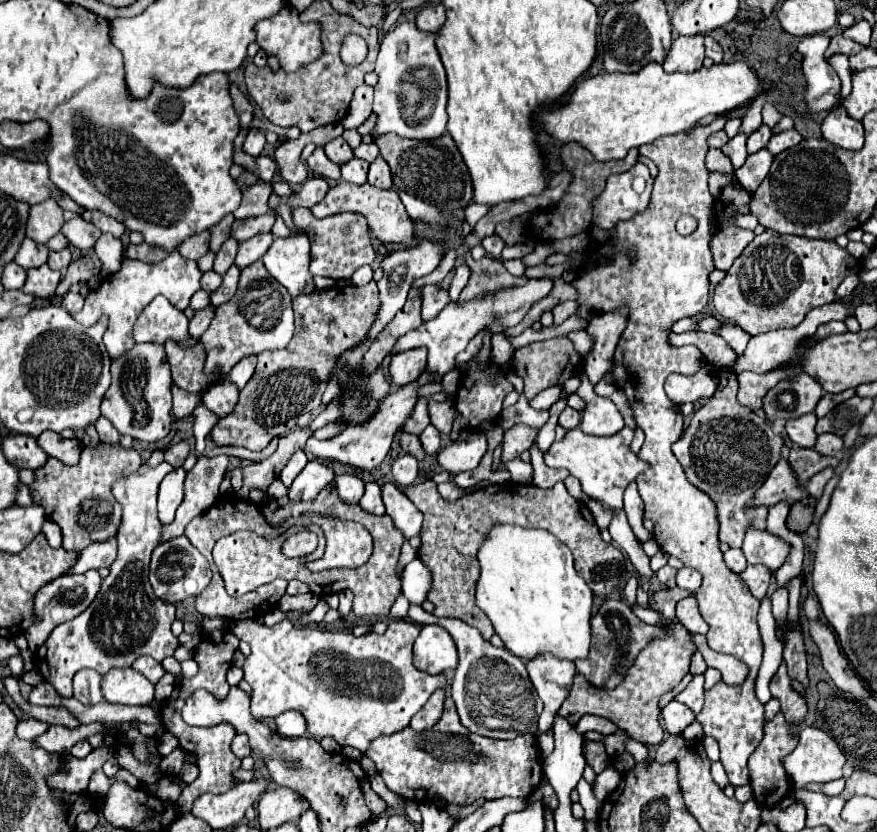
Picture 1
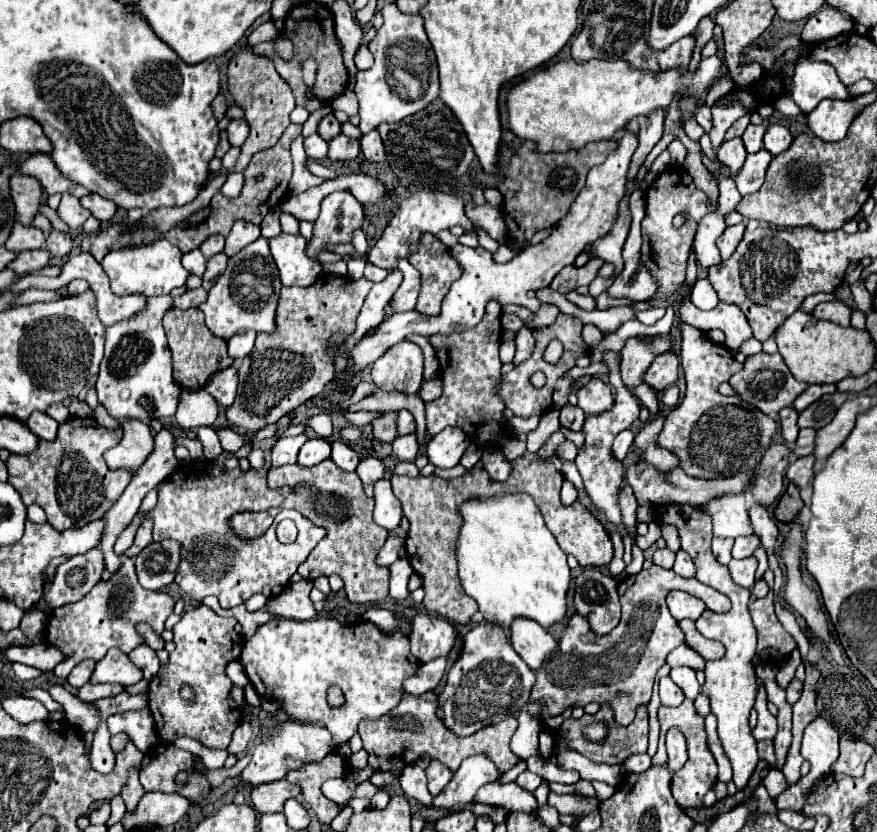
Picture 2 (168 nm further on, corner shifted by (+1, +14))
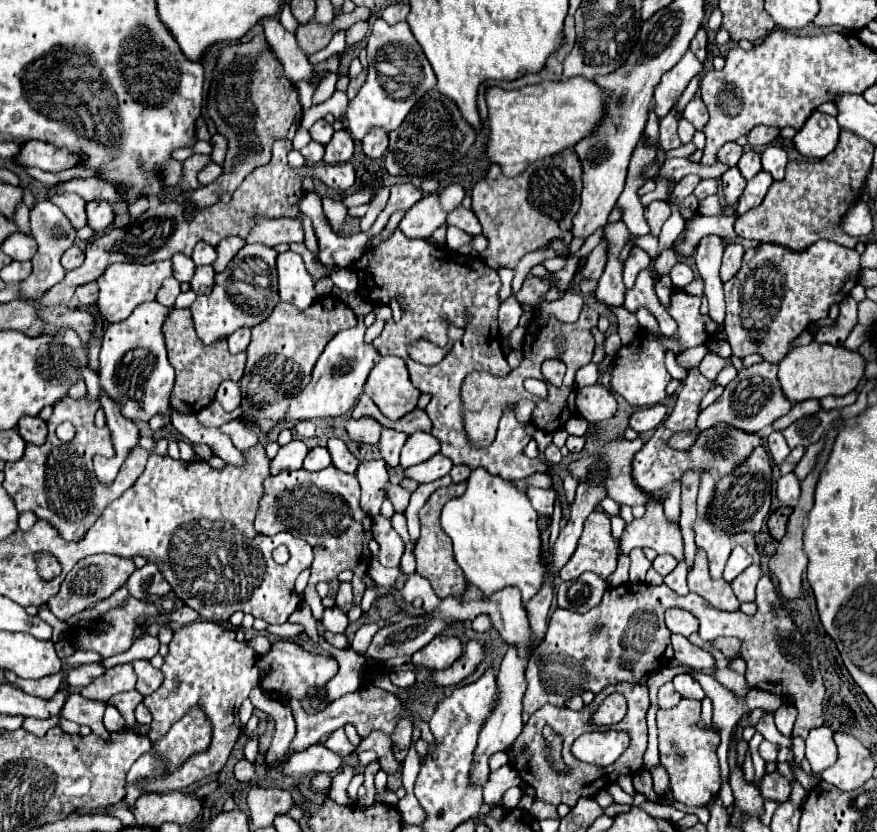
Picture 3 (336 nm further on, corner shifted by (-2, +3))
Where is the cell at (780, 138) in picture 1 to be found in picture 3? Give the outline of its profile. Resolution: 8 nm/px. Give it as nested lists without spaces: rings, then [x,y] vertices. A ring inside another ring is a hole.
[[[769,145],[761,153],[761,163],[763,163],[763,169],[773,175],[773,179],[781,179],[785,175],[785,167],[789,163],[787,151],[779,145]]]

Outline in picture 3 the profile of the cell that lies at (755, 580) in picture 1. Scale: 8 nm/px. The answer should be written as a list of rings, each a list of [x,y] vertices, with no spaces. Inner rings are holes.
[[[755,561],[741,575],[737,575],[737,579],[731,581],[731,587],[733,587],[739,601],[753,601],[755,599],[755,585],[757,585],[759,577],[761,577],[761,567]]]

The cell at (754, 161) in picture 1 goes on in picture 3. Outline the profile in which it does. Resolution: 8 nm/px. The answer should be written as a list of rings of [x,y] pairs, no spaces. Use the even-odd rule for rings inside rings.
[[[759,171],[751,181],[747,181],[747,187],[737,201],[737,215],[743,215],[745,211],[757,207],[763,201],[771,181],[773,181],[773,177],[767,171]]]

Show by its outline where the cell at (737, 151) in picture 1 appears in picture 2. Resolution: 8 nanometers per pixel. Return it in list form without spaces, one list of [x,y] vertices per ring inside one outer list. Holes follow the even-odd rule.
[[[732,138],[732,140],[724,142],[724,144],[718,148],[716,156],[718,156],[718,160],[730,170],[730,174],[734,176],[734,174],[742,168],[742,164],[744,164],[746,150],[744,150],[744,144],[742,144],[740,138]]]

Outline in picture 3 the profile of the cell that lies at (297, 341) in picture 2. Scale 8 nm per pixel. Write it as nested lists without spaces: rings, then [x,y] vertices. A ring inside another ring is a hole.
[[[321,297],[305,311],[291,303],[277,303],[269,319],[253,327],[251,343],[247,347],[247,367],[239,381],[241,385],[241,411],[255,419],[281,421],[295,395],[299,395],[311,381],[313,365],[321,351],[341,329],[349,329],[357,323],[355,313],[339,297]]]

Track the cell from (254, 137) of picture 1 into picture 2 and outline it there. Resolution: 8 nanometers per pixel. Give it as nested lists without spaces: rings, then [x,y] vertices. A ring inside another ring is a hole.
[[[232,120],[232,122],[228,124],[226,132],[228,132],[228,142],[230,142],[230,146],[242,146],[242,142],[244,142],[246,136],[248,136],[248,126],[246,126],[244,120]]]

